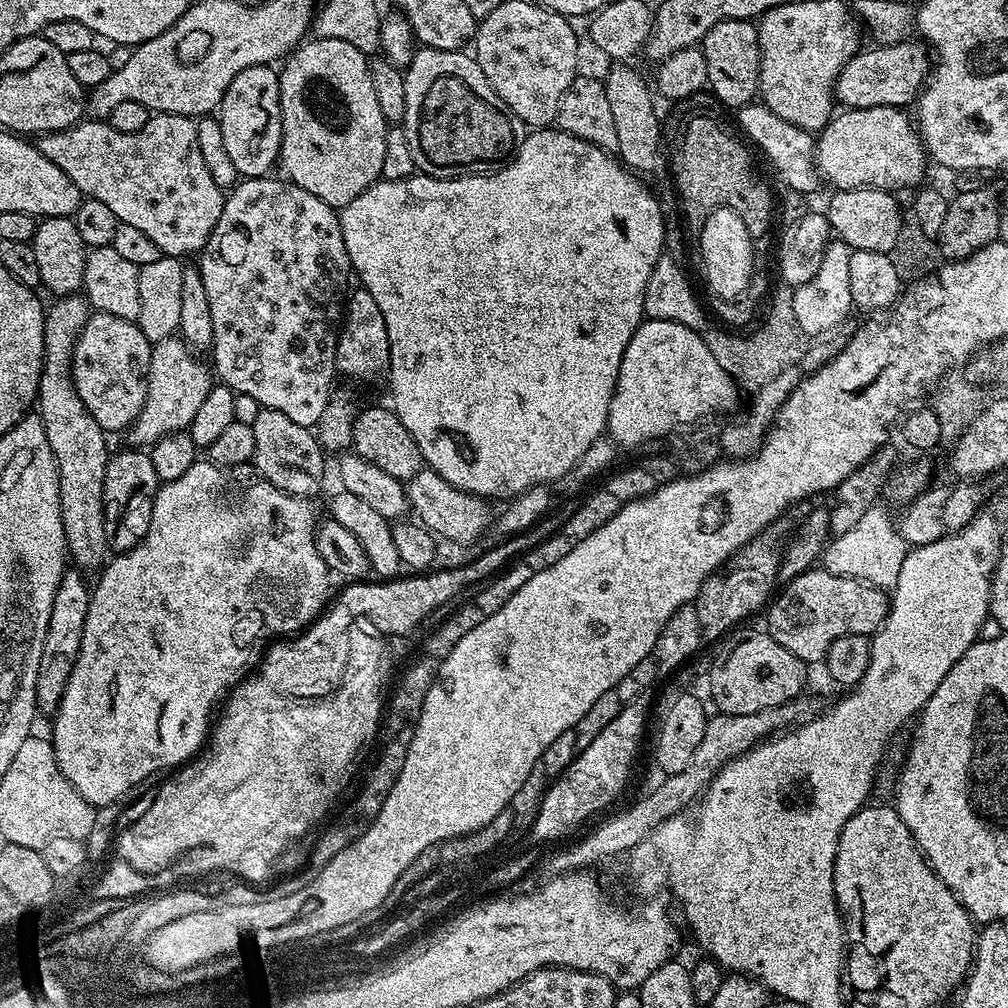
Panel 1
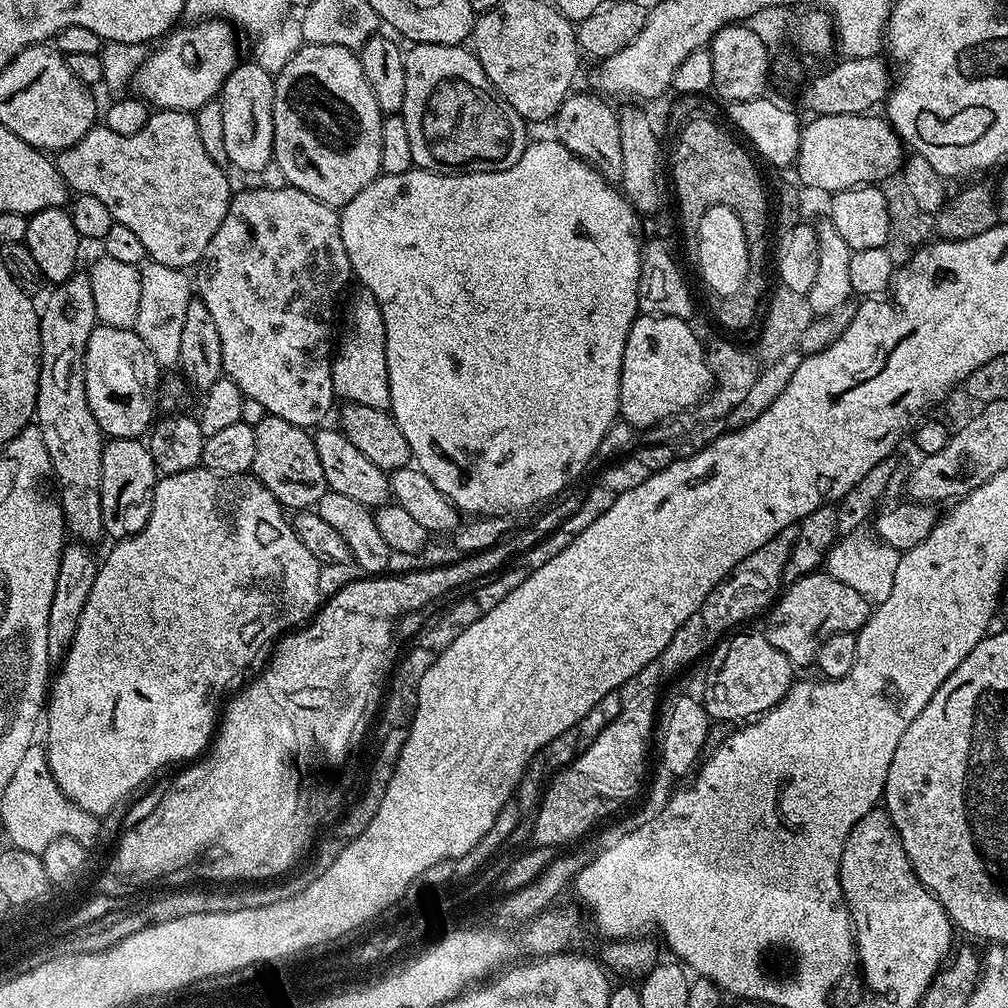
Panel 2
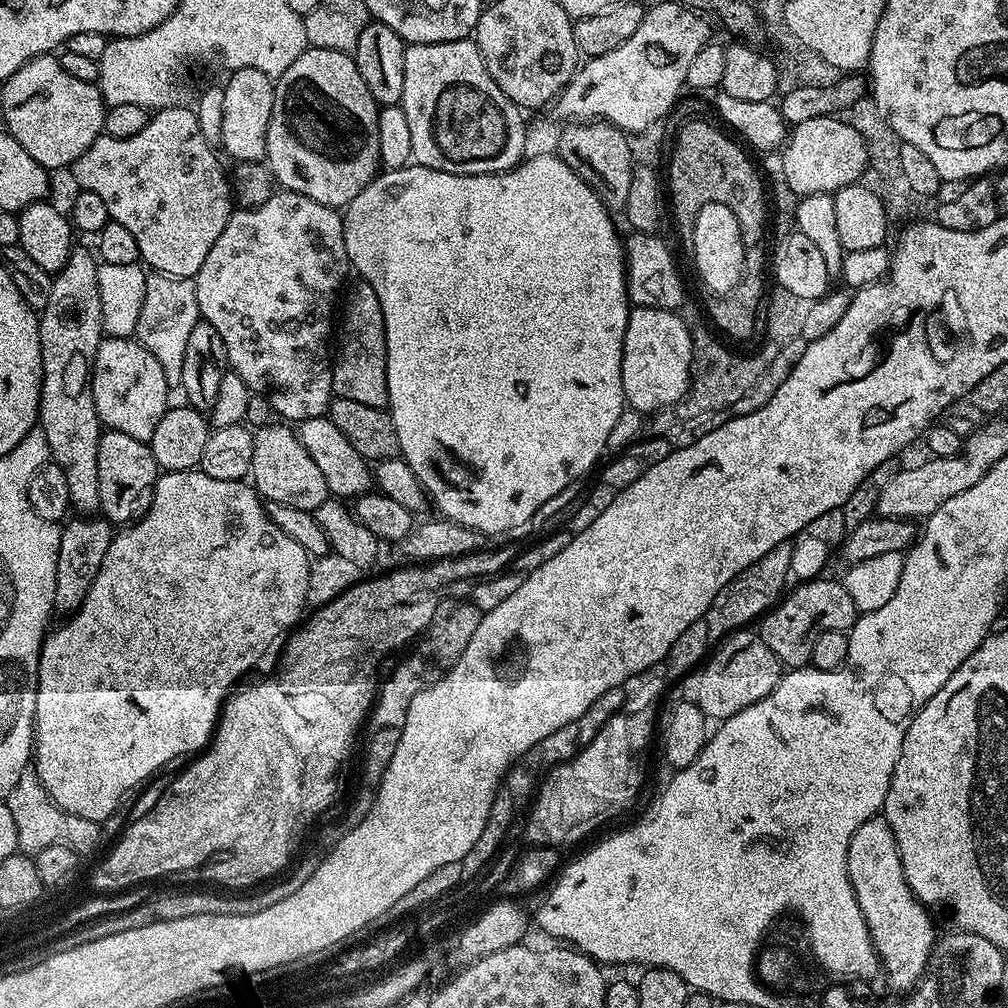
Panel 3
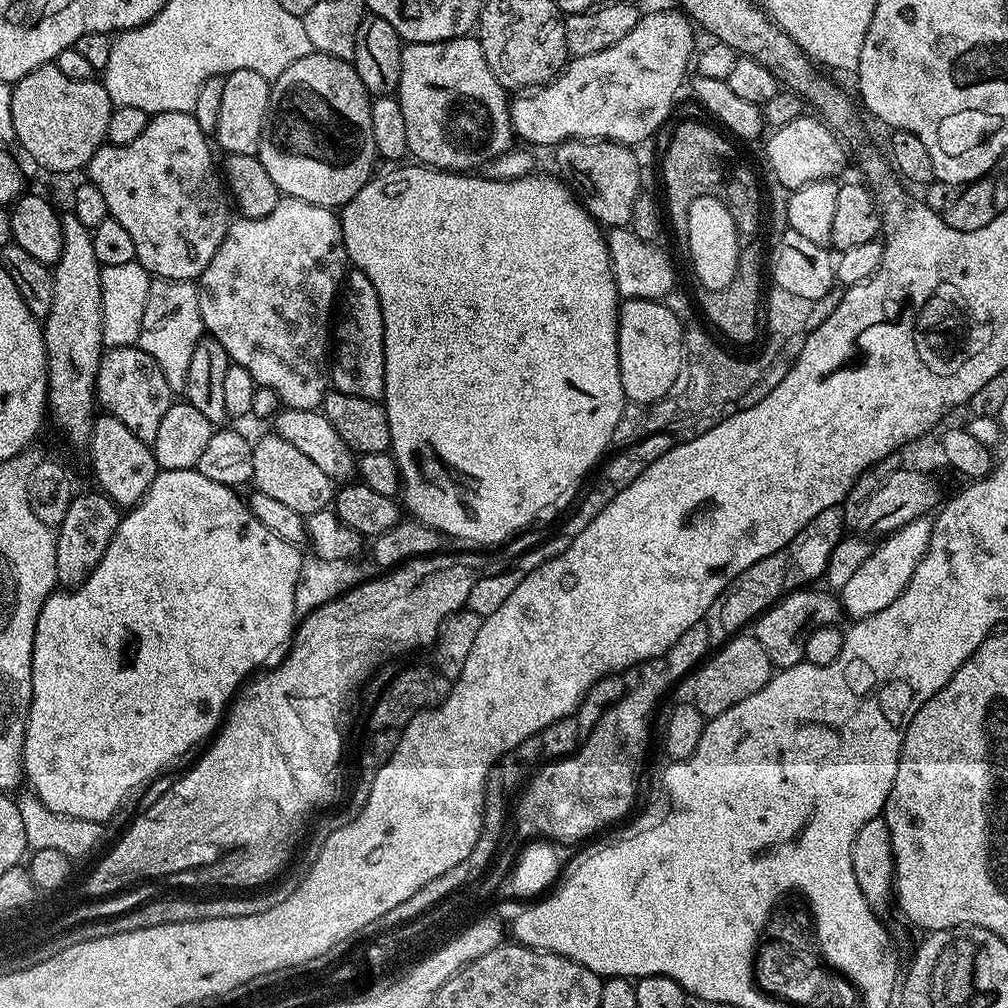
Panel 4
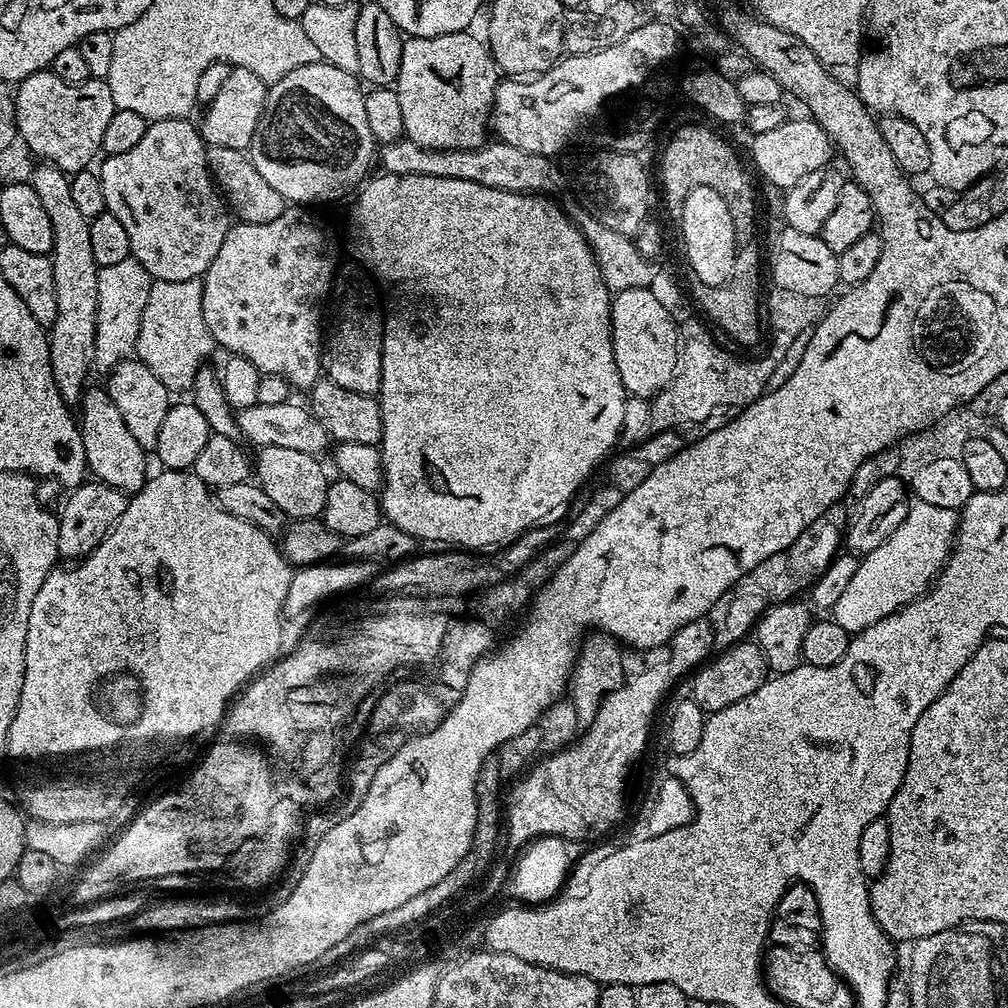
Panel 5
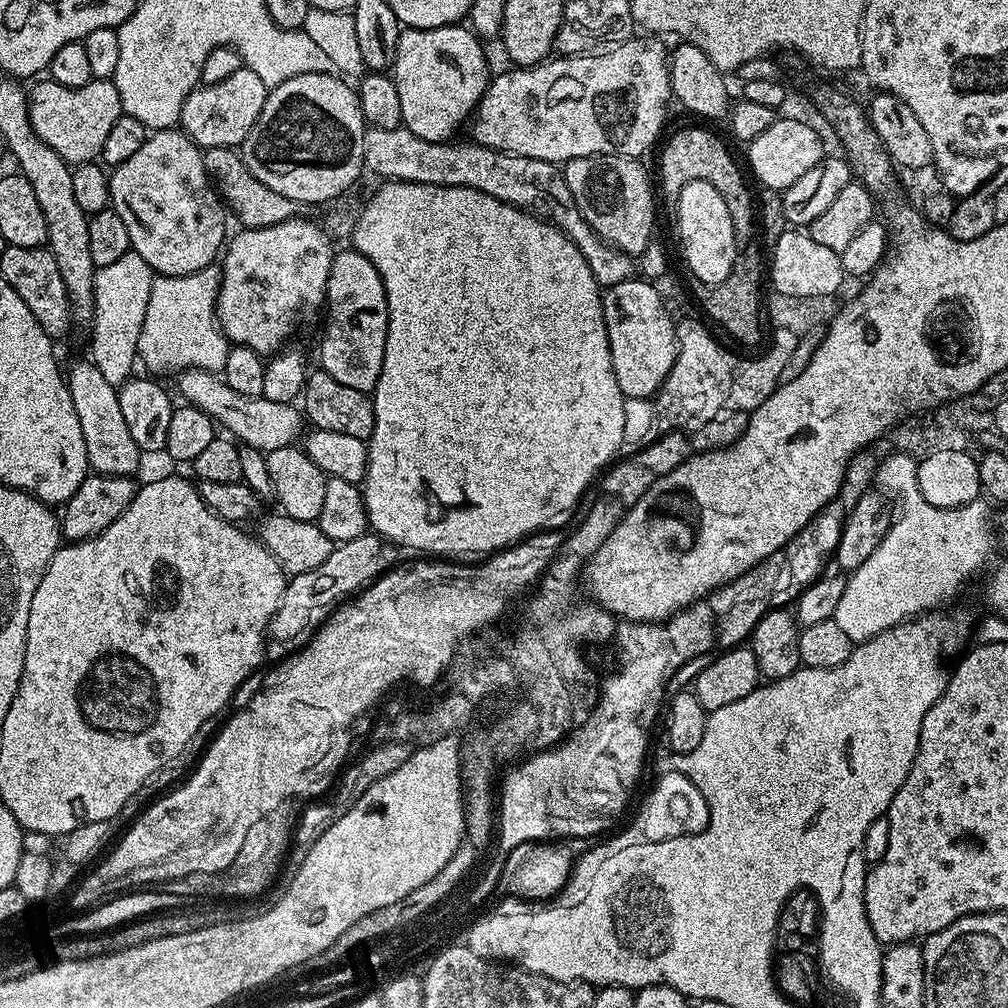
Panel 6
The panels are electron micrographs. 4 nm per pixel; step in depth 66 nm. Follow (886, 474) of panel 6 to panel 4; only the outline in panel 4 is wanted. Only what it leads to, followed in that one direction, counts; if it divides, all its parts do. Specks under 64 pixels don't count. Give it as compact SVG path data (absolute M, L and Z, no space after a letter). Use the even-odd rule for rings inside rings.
M921 518L881 539L873 547L870 558L862 562L860 569L851 576L850 582L846 582L846 586L842 589L843 611L847 615L849 612L852 618L859 618L874 614L878 610L886 610L886 606L890 606L890 602L897 600L902 590L906 590L917 562L926 554L931 538L932 524L927 519Z

